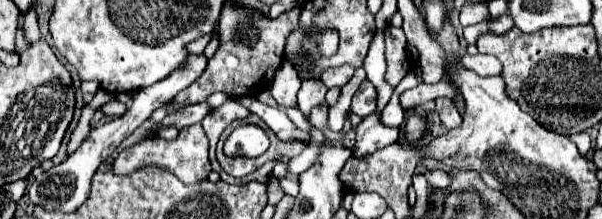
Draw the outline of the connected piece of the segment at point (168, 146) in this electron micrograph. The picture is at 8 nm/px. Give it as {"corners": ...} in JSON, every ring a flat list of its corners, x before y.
{"corners":[[193,124,193,126,187,126,187,128,179,130,179,136,175,140,163,140,163,138,155,136,155,138,139,140,137,144,121,150,115,158,113,172,127,174,127,172,135,172,141,166,163,166,163,168,169,168,181,182,197,184,197,182,205,180,207,174,211,172,207,150,209,150,209,140,203,132,203,126]]}

